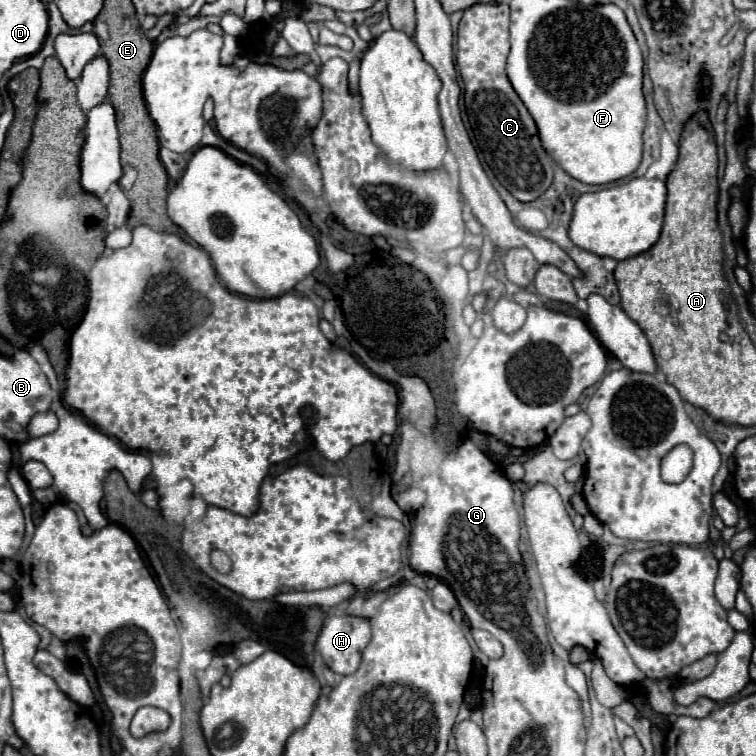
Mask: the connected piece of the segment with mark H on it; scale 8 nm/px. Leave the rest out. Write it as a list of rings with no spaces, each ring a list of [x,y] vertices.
[[[331,616],[317,638],[317,652],[337,674],[351,674],[359,668],[361,652],[371,638],[371,626],[357,616]]]

